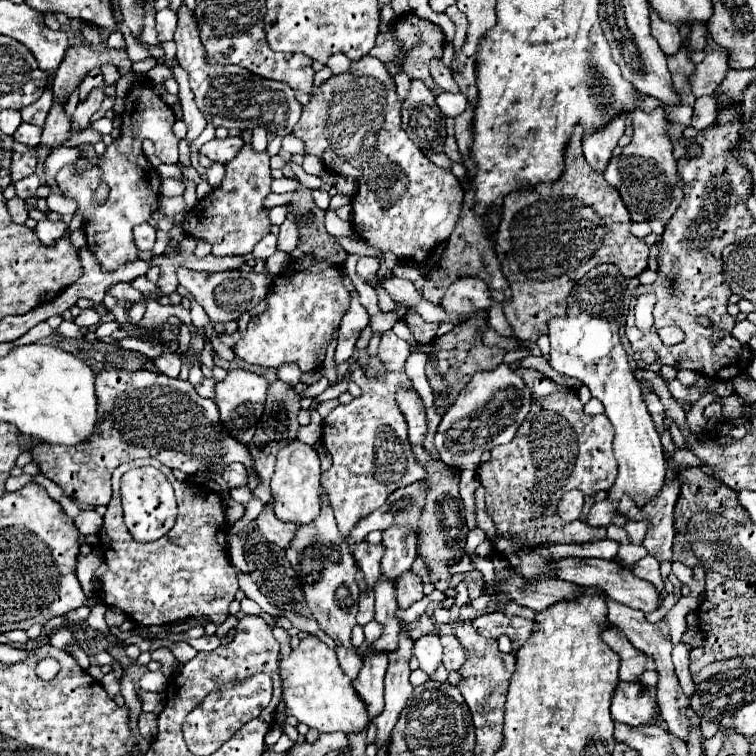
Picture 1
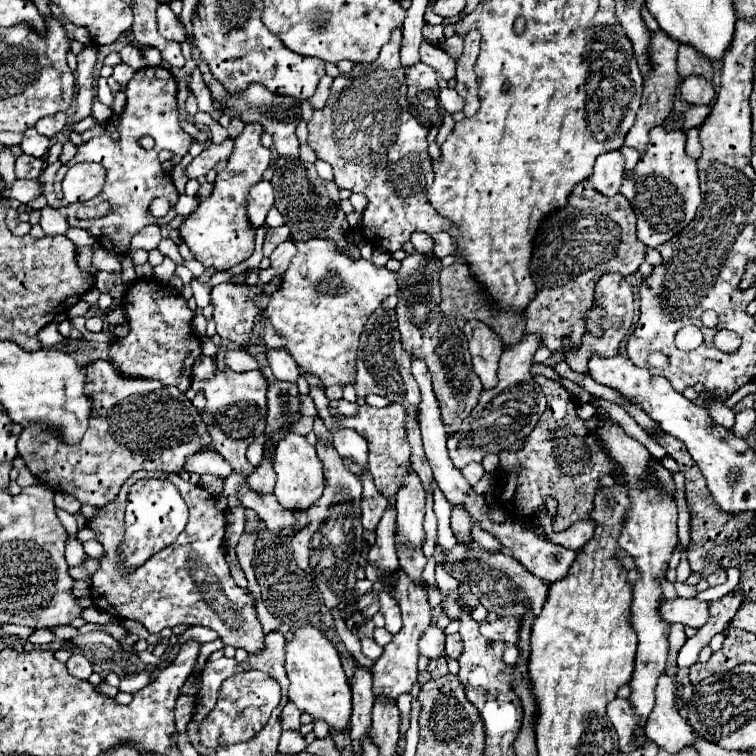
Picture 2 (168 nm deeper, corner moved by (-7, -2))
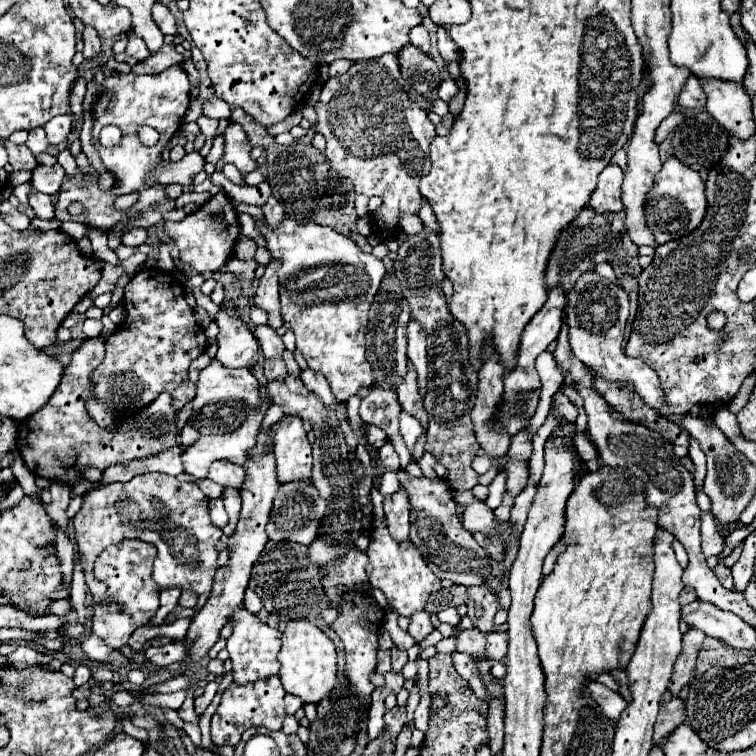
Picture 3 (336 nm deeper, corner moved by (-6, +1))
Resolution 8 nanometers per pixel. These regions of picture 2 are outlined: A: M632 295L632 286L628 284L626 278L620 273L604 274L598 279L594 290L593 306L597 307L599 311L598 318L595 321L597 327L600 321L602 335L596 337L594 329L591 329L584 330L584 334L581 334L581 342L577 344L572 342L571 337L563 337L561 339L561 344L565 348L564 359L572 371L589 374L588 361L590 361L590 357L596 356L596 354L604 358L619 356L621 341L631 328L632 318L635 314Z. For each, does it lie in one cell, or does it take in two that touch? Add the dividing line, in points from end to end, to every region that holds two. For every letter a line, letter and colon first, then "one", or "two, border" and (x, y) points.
A: one

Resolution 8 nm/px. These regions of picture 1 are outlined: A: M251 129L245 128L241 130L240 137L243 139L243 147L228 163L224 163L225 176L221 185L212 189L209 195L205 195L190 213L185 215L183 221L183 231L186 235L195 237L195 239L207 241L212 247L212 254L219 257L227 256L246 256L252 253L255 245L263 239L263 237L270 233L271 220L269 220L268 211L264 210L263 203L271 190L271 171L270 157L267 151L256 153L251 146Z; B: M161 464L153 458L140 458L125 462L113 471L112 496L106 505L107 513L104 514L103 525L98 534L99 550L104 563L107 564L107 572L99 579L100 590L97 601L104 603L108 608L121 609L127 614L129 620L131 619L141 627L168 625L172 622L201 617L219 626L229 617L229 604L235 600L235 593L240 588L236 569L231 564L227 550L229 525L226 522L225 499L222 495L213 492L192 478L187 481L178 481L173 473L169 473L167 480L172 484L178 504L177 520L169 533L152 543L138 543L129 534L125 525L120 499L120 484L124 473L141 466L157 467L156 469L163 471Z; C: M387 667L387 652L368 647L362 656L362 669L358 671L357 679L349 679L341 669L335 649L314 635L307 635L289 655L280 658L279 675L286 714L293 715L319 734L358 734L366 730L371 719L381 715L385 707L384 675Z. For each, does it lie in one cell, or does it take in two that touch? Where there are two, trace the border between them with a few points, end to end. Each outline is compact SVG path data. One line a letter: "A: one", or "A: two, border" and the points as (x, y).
A: one
B: one
C: two, border (352, 680), (352, 687), (365, 705), (370, 719)

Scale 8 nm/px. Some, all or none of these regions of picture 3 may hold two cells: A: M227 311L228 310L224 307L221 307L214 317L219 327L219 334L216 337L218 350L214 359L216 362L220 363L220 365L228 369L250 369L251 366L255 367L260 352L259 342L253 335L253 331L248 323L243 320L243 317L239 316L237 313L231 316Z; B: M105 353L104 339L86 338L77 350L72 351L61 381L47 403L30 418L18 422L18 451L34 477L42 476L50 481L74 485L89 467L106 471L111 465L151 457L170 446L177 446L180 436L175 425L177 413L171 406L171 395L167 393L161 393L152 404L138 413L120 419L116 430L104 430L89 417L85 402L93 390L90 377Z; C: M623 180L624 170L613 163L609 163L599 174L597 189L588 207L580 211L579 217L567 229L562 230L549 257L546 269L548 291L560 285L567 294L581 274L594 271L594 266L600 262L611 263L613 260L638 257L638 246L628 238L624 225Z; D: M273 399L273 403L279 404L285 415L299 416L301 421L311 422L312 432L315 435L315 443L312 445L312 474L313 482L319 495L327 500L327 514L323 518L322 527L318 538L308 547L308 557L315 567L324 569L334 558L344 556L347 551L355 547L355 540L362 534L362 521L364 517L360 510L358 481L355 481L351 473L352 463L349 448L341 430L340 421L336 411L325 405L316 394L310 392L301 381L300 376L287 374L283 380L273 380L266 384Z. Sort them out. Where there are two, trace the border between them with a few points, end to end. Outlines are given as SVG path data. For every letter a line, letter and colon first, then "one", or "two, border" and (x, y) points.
A: one
B: one
C: two, border (588, 207), (601, 214), (623, 211)
D: one

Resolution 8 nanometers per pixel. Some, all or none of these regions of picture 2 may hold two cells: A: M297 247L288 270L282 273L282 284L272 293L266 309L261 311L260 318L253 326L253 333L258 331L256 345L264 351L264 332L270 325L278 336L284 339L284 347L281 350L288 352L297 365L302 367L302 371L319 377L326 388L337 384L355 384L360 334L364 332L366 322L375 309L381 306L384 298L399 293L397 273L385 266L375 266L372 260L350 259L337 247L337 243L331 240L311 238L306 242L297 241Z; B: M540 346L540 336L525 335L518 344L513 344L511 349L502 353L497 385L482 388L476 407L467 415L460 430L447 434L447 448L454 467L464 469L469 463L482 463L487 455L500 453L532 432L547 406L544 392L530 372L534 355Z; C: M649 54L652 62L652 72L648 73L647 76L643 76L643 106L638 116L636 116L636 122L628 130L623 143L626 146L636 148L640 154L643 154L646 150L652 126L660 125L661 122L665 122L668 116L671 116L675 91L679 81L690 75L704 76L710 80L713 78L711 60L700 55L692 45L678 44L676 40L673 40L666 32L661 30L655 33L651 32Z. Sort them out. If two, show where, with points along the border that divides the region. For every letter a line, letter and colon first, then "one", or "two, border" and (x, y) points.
A: one
B: one
C: two, border (679, 44), (676, 47), (675, 64), (681, 78)

